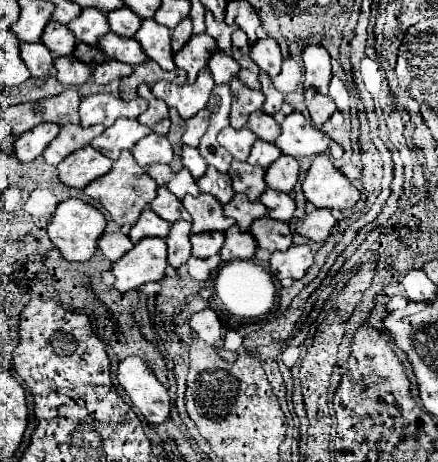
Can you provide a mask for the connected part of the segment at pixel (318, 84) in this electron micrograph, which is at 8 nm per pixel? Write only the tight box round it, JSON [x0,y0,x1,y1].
[303,44,331,94]

